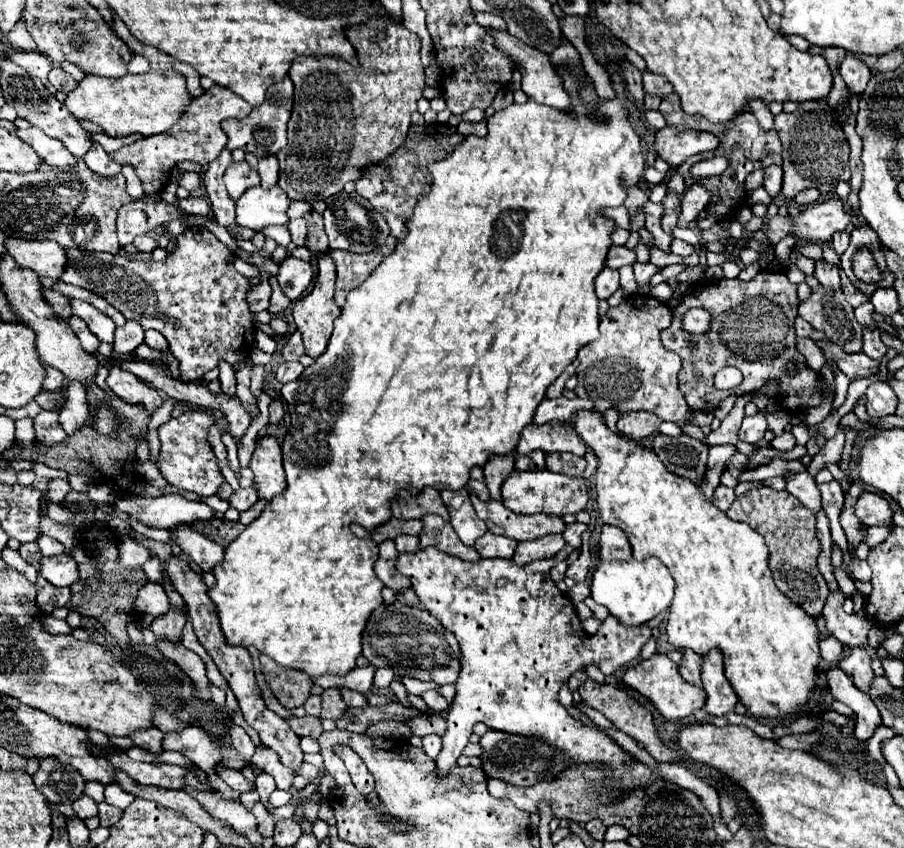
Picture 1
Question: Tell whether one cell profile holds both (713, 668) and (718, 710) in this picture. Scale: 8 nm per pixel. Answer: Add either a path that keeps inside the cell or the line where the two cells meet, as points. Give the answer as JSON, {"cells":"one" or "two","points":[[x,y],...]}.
{"cells":"one","points":[[711,690]]}

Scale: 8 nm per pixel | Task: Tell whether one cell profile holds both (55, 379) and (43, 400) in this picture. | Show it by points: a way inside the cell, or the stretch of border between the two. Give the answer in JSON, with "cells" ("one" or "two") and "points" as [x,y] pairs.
{"cells":"two","points":[[43,390],[47,391],[49,394],[57,394],[57,392],[64,393]]}

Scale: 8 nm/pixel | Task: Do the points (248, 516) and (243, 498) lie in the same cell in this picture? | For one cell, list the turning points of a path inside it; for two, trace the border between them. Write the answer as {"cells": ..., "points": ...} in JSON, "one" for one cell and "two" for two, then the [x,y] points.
{"cells":"two","points":[[240,512],[244,512],[250,509],[250,507],[252,507],[252,505],[254,505],[254,503],[256,503],[256,501],[258,501],[259,498]]}

